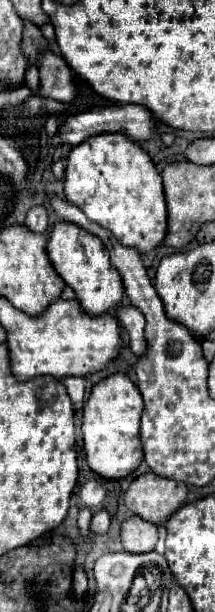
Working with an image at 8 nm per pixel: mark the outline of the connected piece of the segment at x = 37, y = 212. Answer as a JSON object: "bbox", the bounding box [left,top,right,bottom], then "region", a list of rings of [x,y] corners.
{"bbox":[25,205,47,233],"region":[[[43,205],[31,207],[31,211],[25,217],[25,227],[33,233],[45,233],[47,231],[47,211]]]}

